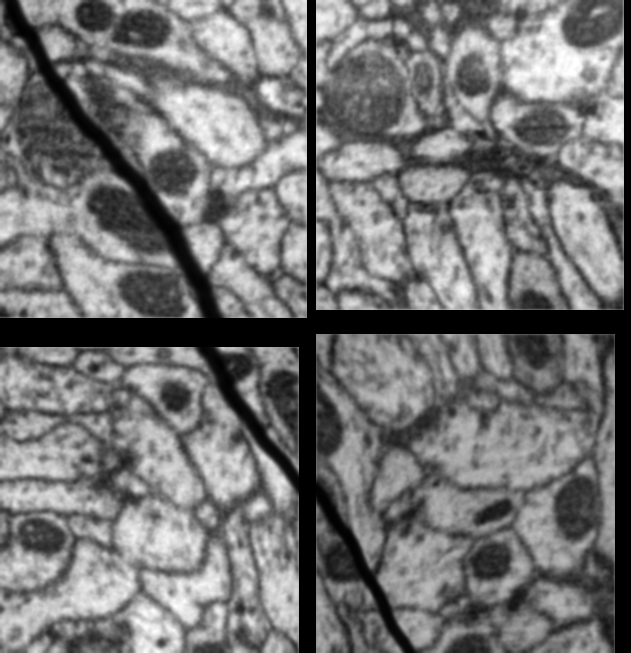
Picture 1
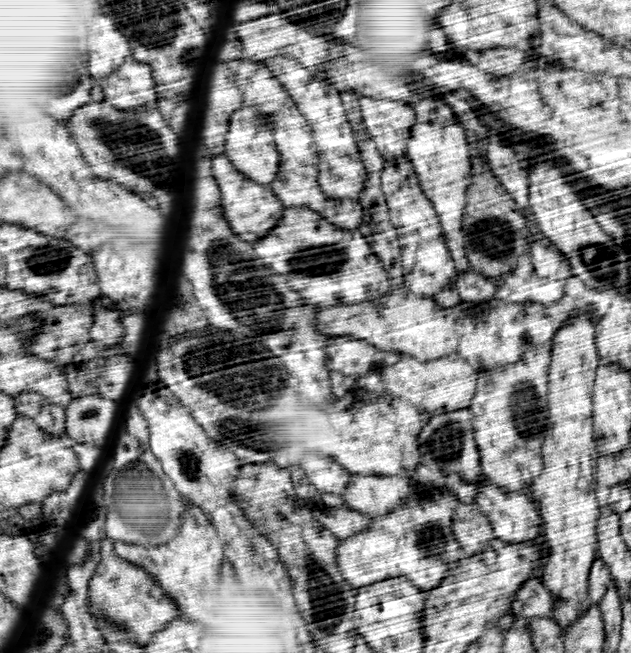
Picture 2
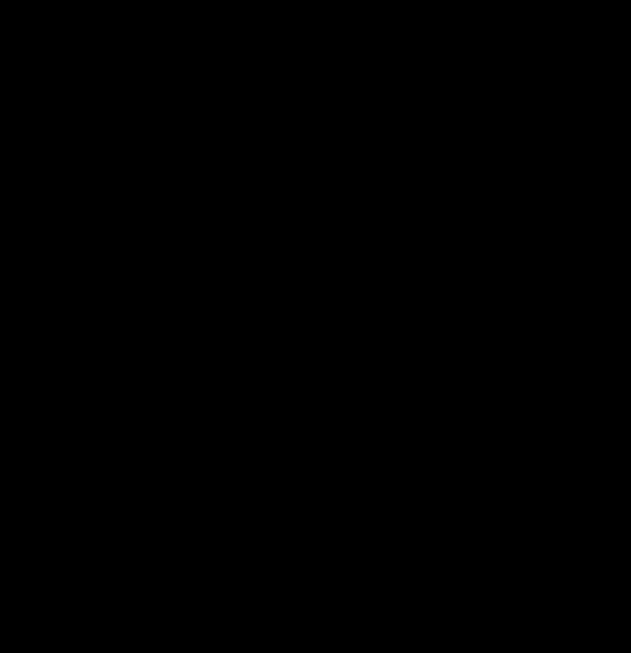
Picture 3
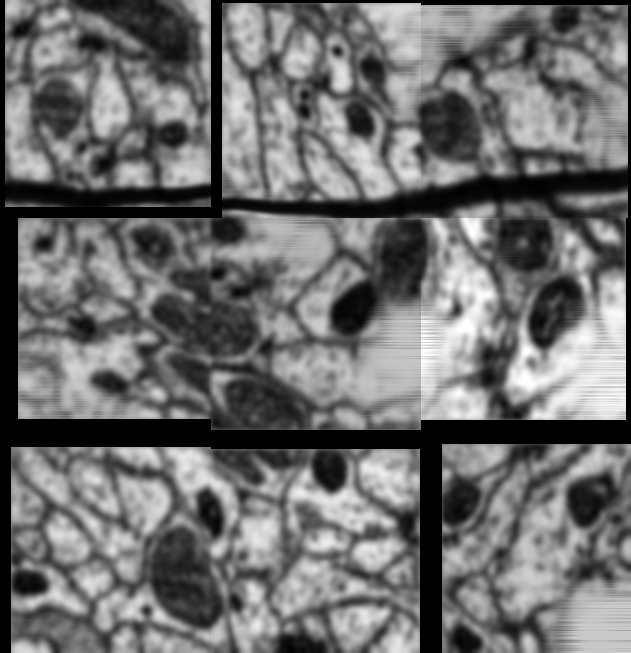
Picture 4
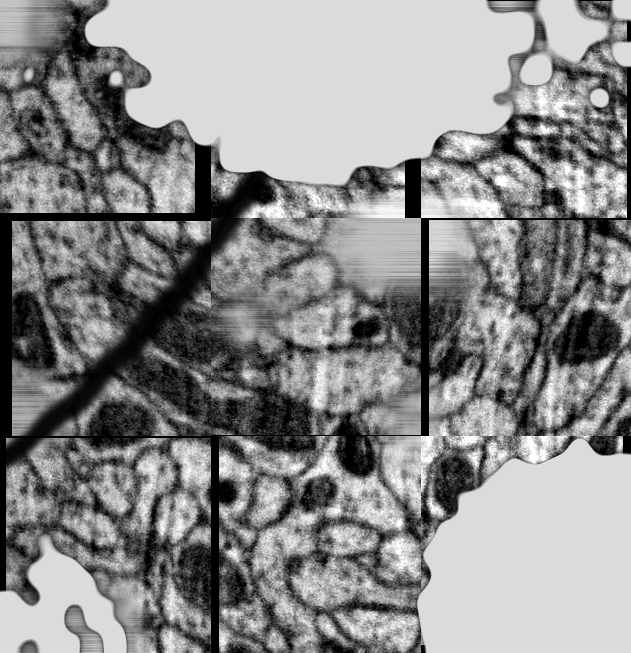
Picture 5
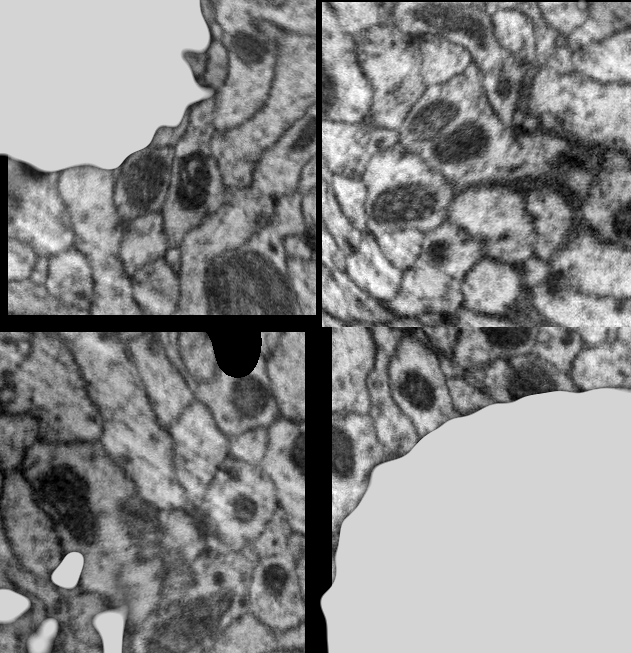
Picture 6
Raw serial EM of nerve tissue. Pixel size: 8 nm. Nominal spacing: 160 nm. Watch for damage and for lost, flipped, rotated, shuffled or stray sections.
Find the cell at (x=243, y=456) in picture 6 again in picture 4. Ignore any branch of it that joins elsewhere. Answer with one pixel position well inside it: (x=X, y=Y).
(x=305, y=52)

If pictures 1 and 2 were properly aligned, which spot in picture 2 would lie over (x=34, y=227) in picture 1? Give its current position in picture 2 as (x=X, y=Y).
(x=19, y=134)

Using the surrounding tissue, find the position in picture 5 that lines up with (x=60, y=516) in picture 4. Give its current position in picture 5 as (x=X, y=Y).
(x=84, y=519)

